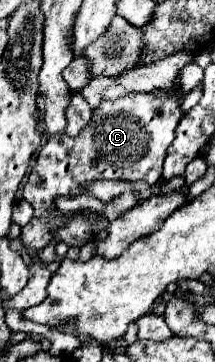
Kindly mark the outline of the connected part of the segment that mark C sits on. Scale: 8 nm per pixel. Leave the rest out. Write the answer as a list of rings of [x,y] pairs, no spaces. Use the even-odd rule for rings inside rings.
[[[155,91],[155,93],[131,93],[129,97],[121,97],[115,101],[103,101],[89,121],[89,125],[79,133],[79,137],[51,137],[43,149],[39,151],[39,157],[35,159],[35,165],[29,173],[29,179],[23,187],[23,199],[29,201],[35,209],[35,213],[43,213],[45,209],[53,207],[53,199],[59,195],[79,195],[79,187],[85,181],[91,179],[129,179],[129,181],[145,181],[149,185],[155,185],[161,179],[163,161],[167,155],[169,145],[175,139],[175,127],[177,121],[183,117],[179,109],[179,101],[171,97],[169,91]]]

